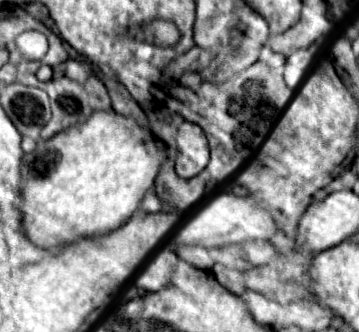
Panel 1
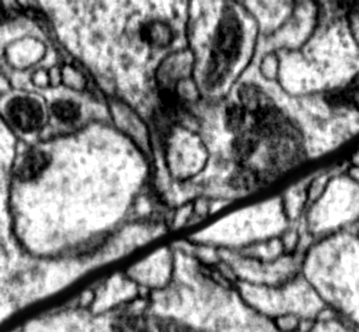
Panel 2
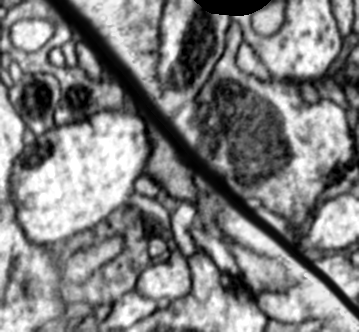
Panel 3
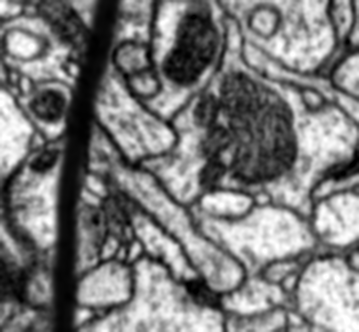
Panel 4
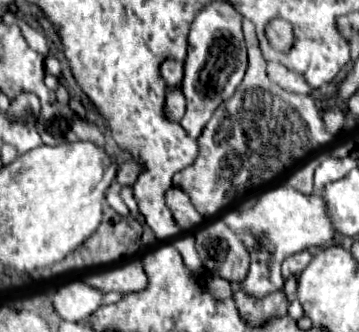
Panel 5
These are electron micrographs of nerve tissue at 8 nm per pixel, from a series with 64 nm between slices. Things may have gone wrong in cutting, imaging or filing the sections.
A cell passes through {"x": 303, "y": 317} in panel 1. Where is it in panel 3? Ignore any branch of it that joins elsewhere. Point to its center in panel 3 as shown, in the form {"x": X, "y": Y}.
{"x": 310, "y": 301}

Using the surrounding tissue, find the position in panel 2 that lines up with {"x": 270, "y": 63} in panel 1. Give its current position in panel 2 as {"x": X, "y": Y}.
{"x": 263, "y": 65}

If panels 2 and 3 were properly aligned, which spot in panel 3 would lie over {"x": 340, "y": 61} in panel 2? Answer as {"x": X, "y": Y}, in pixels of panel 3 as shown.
{"x": 320, "y": 43}

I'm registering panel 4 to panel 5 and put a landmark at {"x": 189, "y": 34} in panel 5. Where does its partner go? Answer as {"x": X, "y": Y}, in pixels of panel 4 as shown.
{"x": 155, "y": 26}

